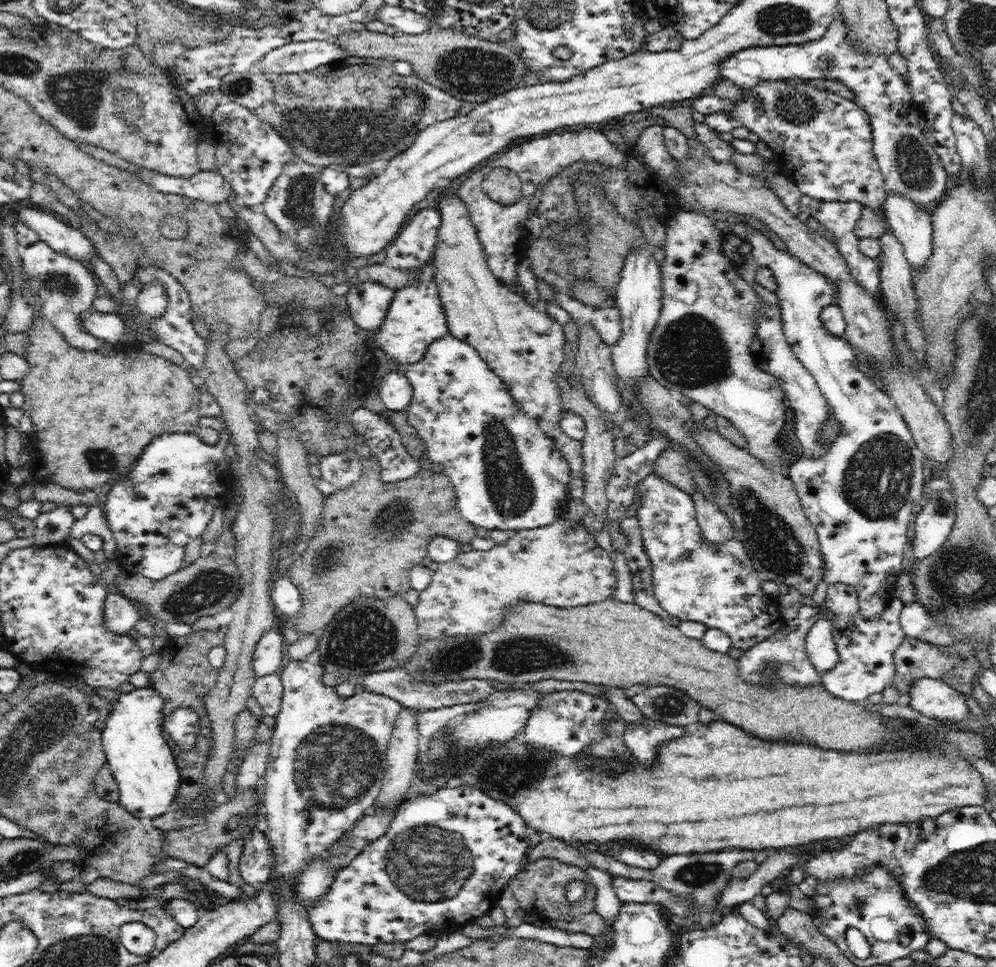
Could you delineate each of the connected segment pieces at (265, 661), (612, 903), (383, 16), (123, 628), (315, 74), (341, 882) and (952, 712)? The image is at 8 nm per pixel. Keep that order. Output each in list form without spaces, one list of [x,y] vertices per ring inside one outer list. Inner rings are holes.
[[[279,626],[264,632],[253,652],[255,675],[260,678],[278,672],[285,649],[285,639]]]
[[[588,867],[584,871],[590,877],[591,883],[596,889],[594,897],[596,912],[605,922],[614,922],[618,918],[618,914],[620,914],[623,902],[618,898],[614,890],[611,881],[613,876],[597,867]]]
[[[388,4],[382,6],[382,10],[376,14],[376,19],[380,19],[384,24],[394,25],[400,34],[422,34],[424,31],[435,29],[431,26],[428,15]]]
[[[112,592],[104,600],[104,625],[118,634],[129,634],[142,618],[142,609],[122,593]]]
[[[347,56],[303,73],[282,73],[273,78],[275,97],[260,109],[251,110],[272,124],[290,143],[298,160],[322,168],[341,164],[362,164],[373,160],[389,160],[406,150],[418,133],[431,124],[458,116],[464,101],[436,88],[413,73],[398,75],[388,59]]]
[[[458,786],[456,788],[440,788],[438,791],[427,793],[414,793],[406,801],[400,804],[397,809],[394,821],[384,836],[377,839],[374,843],[368,844],[360,855],[345,866],[336,874],[332,886],[325,894],[324,902],[316,903],[309,910],[310,923],[315,932],[315,936],[320,939],[335,942],[352,942],[352,944],[363,944],[372,946],[378,942],[408,942],[420,934],[450,933],[462,930],[467,925],[475,924],[477,918],[486,916],[495,908],[500,900],[500,894],[509,883],[512,877],[516,876],[524,865],[527,852],[530,850],[528,845],[530,829],[526,828],[525,821],[514,808],[502,803],[502,800],[491,798],[476,786]]]
[[[918,678],[910,684],[908,697],[913,710],[922,712],[928,718],[962,722],[968,718],[970,709],[966,705],[966,697],[954,690],[943,679]]]

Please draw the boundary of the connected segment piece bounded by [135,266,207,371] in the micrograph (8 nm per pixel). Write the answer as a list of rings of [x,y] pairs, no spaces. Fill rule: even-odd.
[[[138,266],[135,277],[138,279],[139,288],[148,286],[150,282],[159,282],[165,288],[166,295],[168,295],[168,308],[166,308],[166,312],[158,318],[148,319],[152,331],[156,333],[156,341],[171,346],[174,350],[180,352],[184,360],[192,366],[192,369],[200,371],[204,367],[206,361],[207,342],[202,339],[195,330],[192,320],[192,302],[187,290],[173,274],[170,274],[166,269],[160,267],[155,268],[148,266],[144,268]]]

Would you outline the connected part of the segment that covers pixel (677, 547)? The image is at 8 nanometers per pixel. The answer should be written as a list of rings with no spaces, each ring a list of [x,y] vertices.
[[[654,472],[633,484],[634,501],[639,500],[636,517],[642,531],[644,549],[653,568],[652,586],[662,609],[681,621],[693,620],[702,622],[707,628],[722,630],[732,639],[733,647],[743,651],[767,640],[786,626],[787,621],[778,612],[778,599],[762,590],[760,574],[753,567],[743,543],[733,538],[724,544],[709,544],[701,537],[691,494],[670,484]]]

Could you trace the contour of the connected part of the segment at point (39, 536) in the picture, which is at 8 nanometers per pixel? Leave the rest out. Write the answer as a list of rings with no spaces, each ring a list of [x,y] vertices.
[[[59,505],[49,512],[38,514],[32,523],[23,526],[23,532],[32,535],[38,547],[51,543],[63,544],[74,522],[70,509]]]

